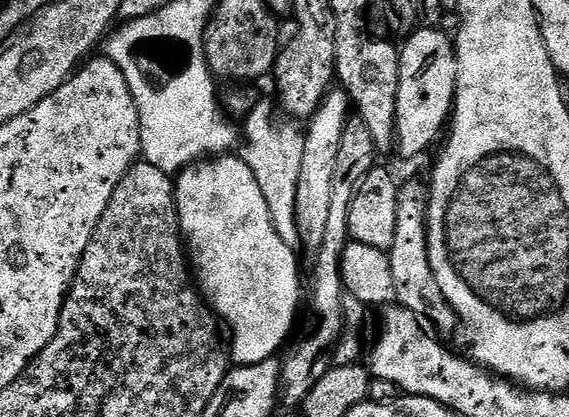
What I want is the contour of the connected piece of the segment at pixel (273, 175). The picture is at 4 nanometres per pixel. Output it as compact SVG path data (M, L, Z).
M255 102L242 125L242 144L239 156L244 158L246 167L254 171L254 179L258 179L258 187L262 187L262 195L266 199L266 207L270 207L270 219L282 235L282 243L291 249L301 248L298 223L296 222L296 200L298 199L298 175L302 175L302 151L304 150L304 133L295 120L282 115L277 102Z

